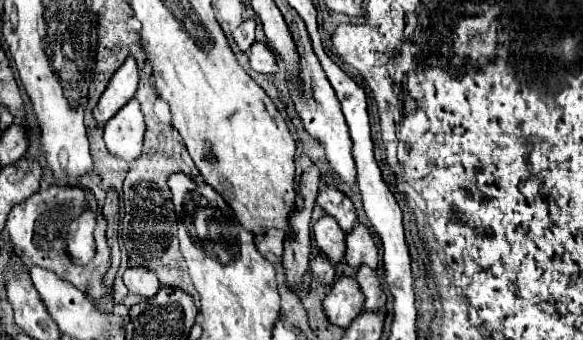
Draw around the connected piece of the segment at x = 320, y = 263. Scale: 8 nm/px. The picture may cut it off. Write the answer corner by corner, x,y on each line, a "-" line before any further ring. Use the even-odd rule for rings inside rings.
319,255
319,257
311,263
311,273
313,273
313,277
319,279
321,283
331,285
331,283
333,283
333,277
335,277
335,267
333,267
333,263
331,263
327,257

